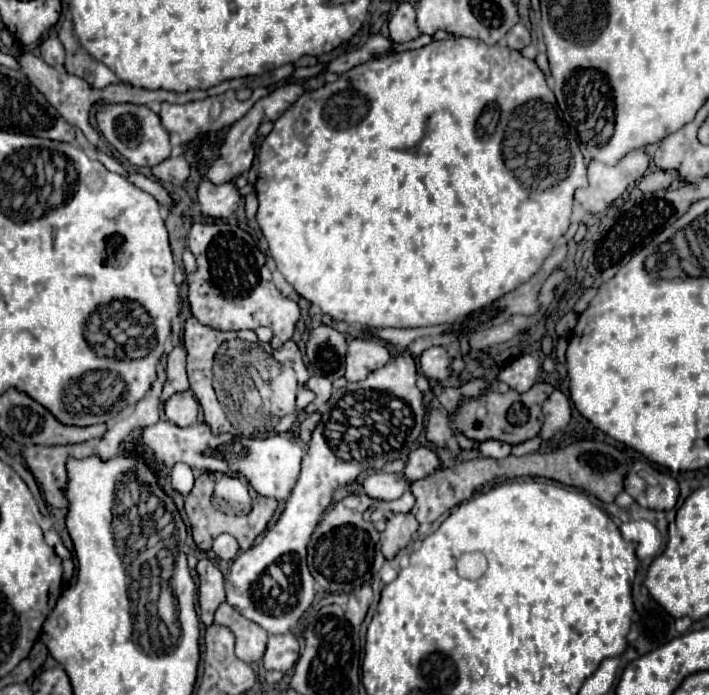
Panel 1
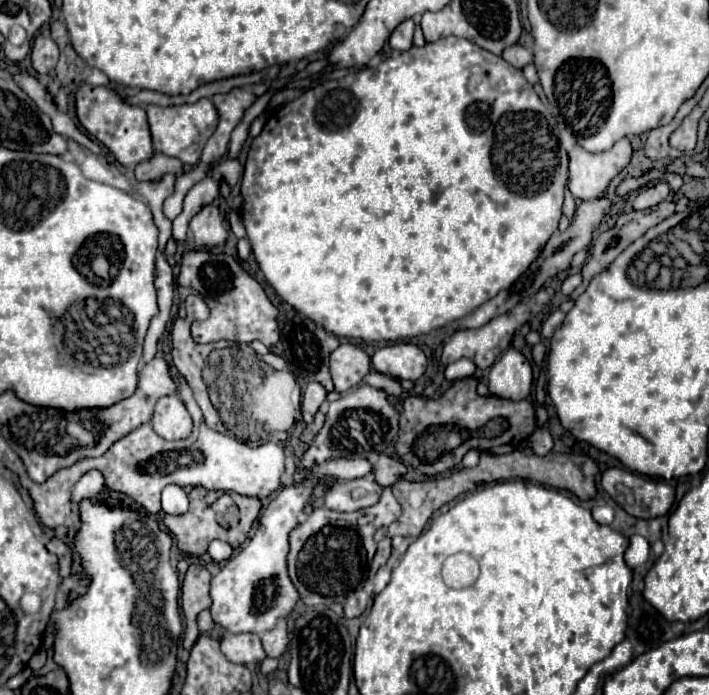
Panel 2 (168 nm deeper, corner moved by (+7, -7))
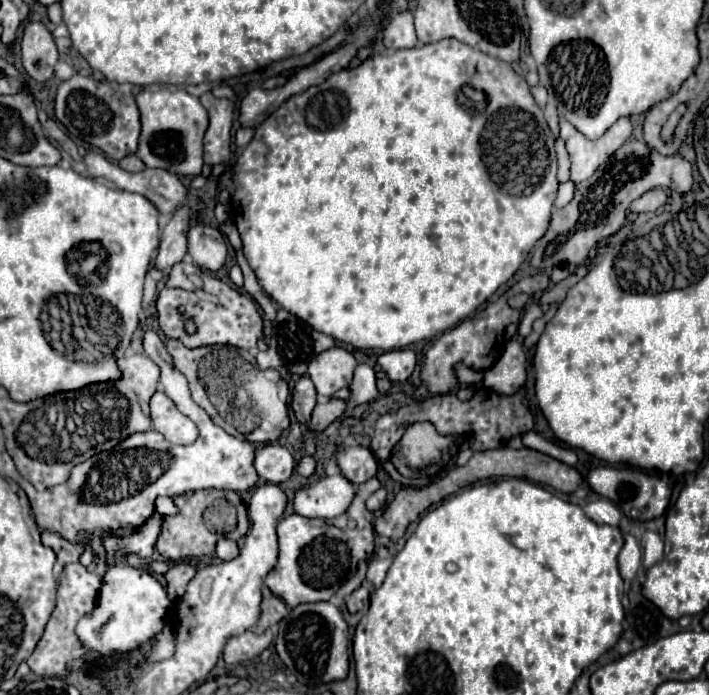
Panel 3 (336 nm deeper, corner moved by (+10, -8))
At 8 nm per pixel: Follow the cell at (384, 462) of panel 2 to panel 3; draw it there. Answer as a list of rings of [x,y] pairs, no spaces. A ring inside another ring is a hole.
[[[350,445],[350,447],[344,447],[342,451],[338,451],[336,465],[342,471],[342,475],[354,485],[368,481],[378,471],[372,451],[362,445]]]

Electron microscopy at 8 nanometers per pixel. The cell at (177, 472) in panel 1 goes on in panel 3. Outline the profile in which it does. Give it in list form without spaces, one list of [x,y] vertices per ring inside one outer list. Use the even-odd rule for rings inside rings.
[[[158,497],[155,501],[155,511],[166,517],[166,515],[176,513],[176,505],[174,505],[174,501],[170,497]]]

